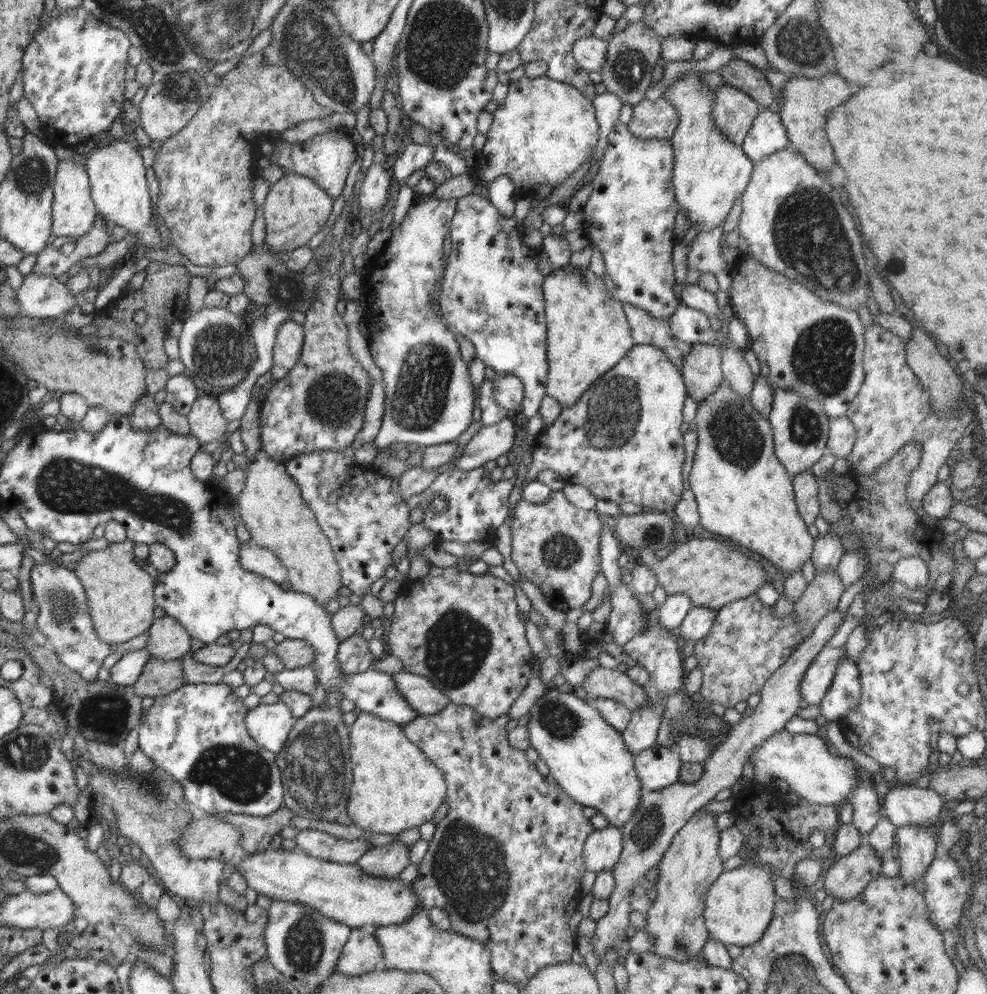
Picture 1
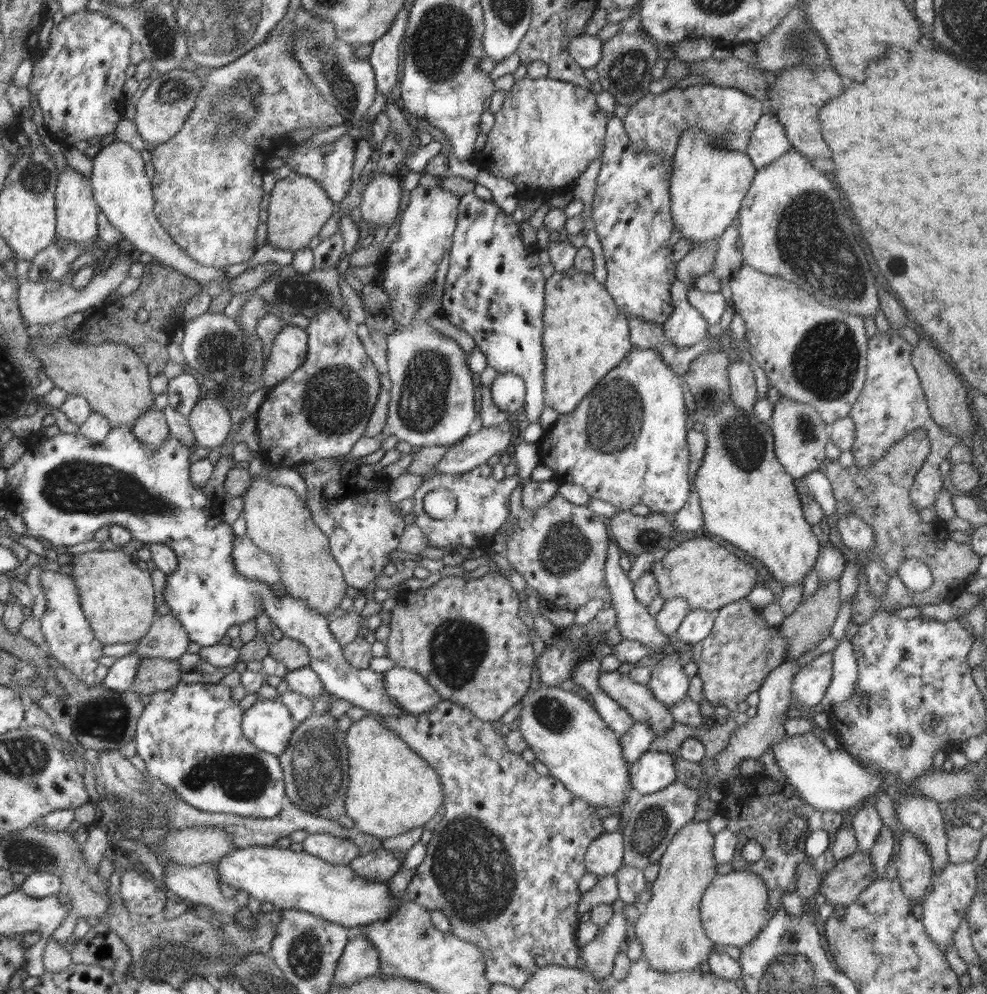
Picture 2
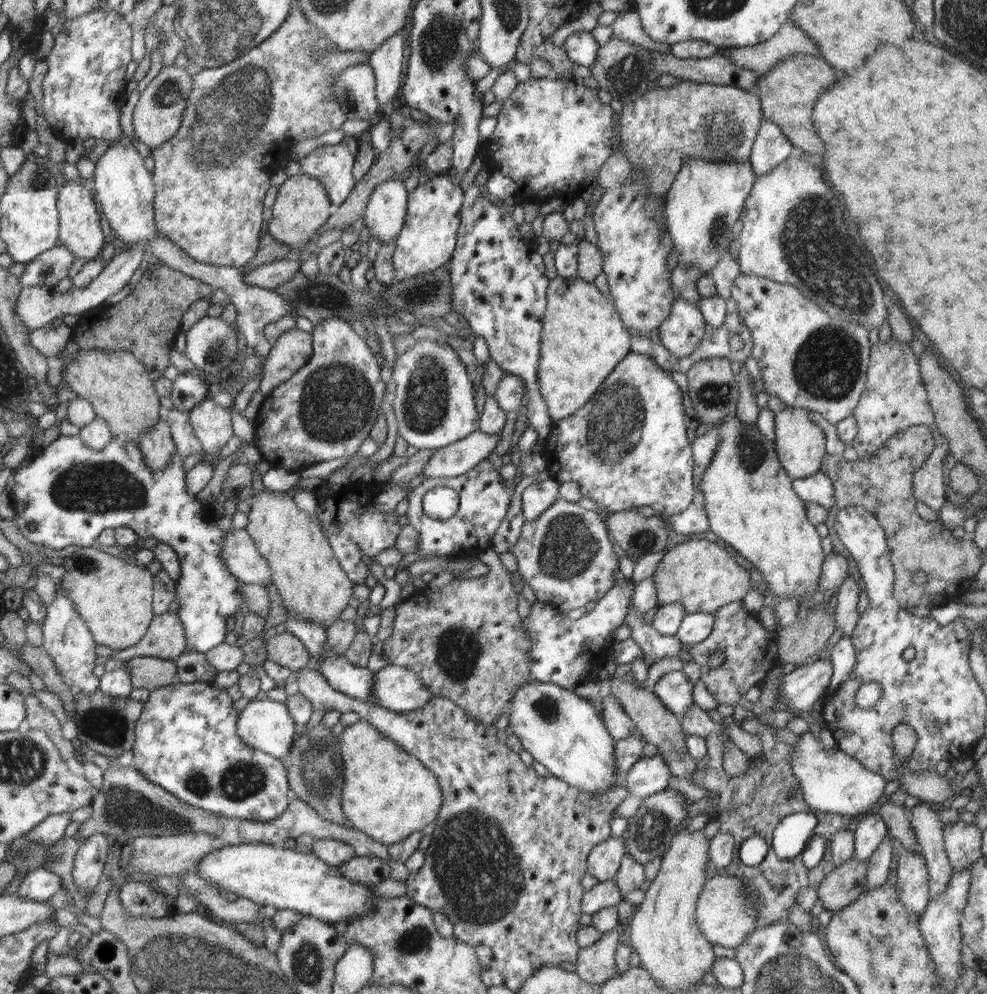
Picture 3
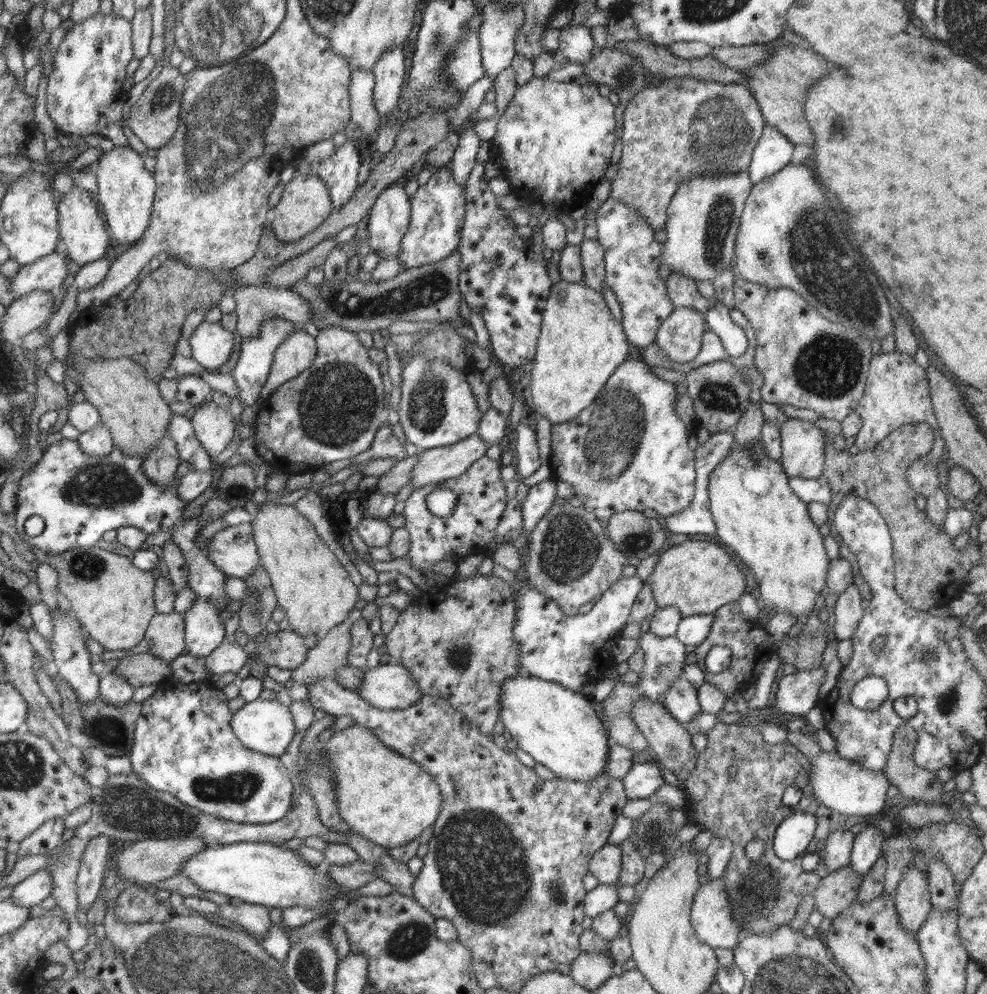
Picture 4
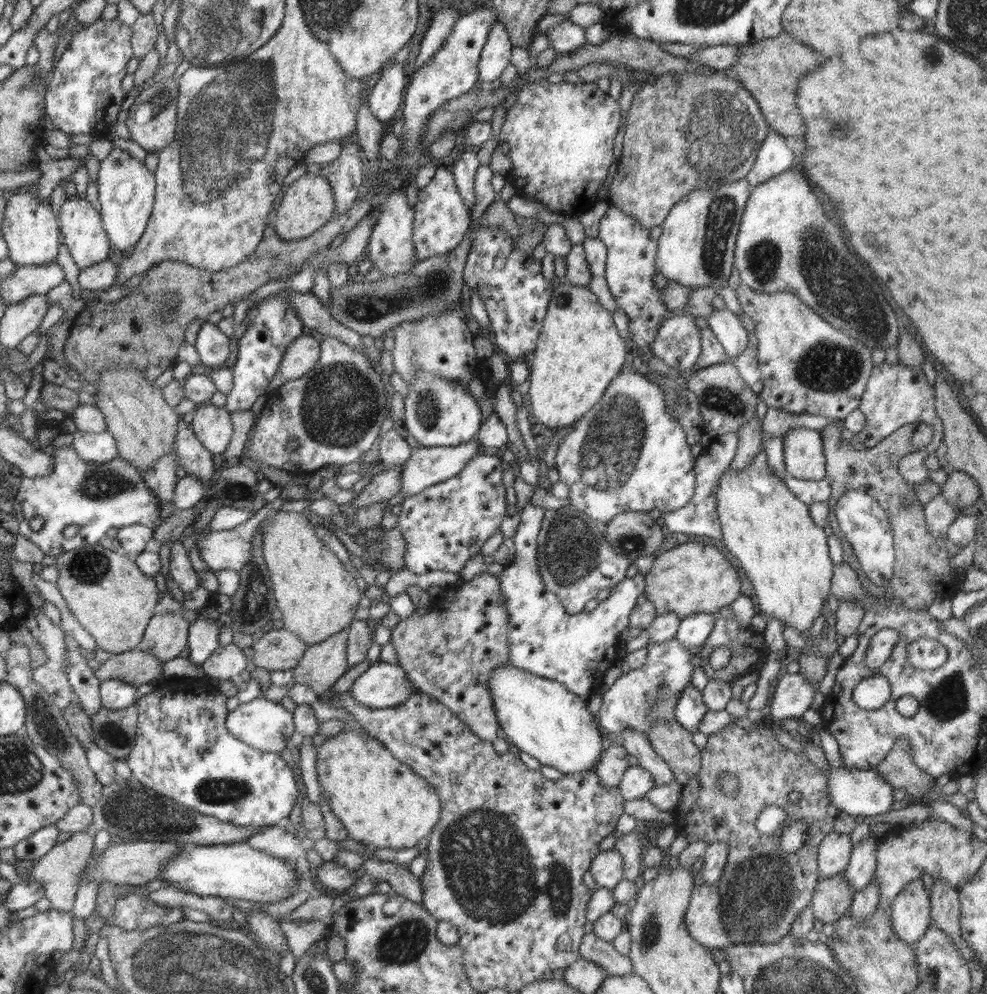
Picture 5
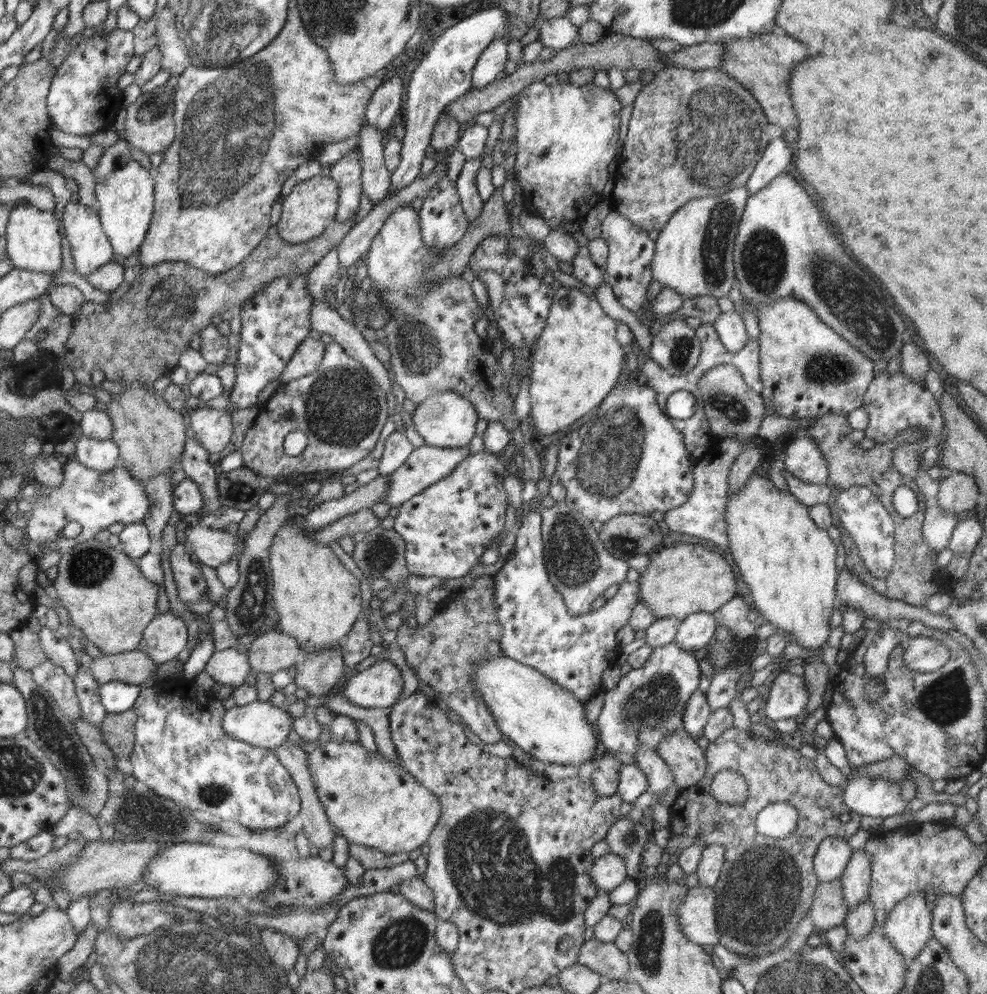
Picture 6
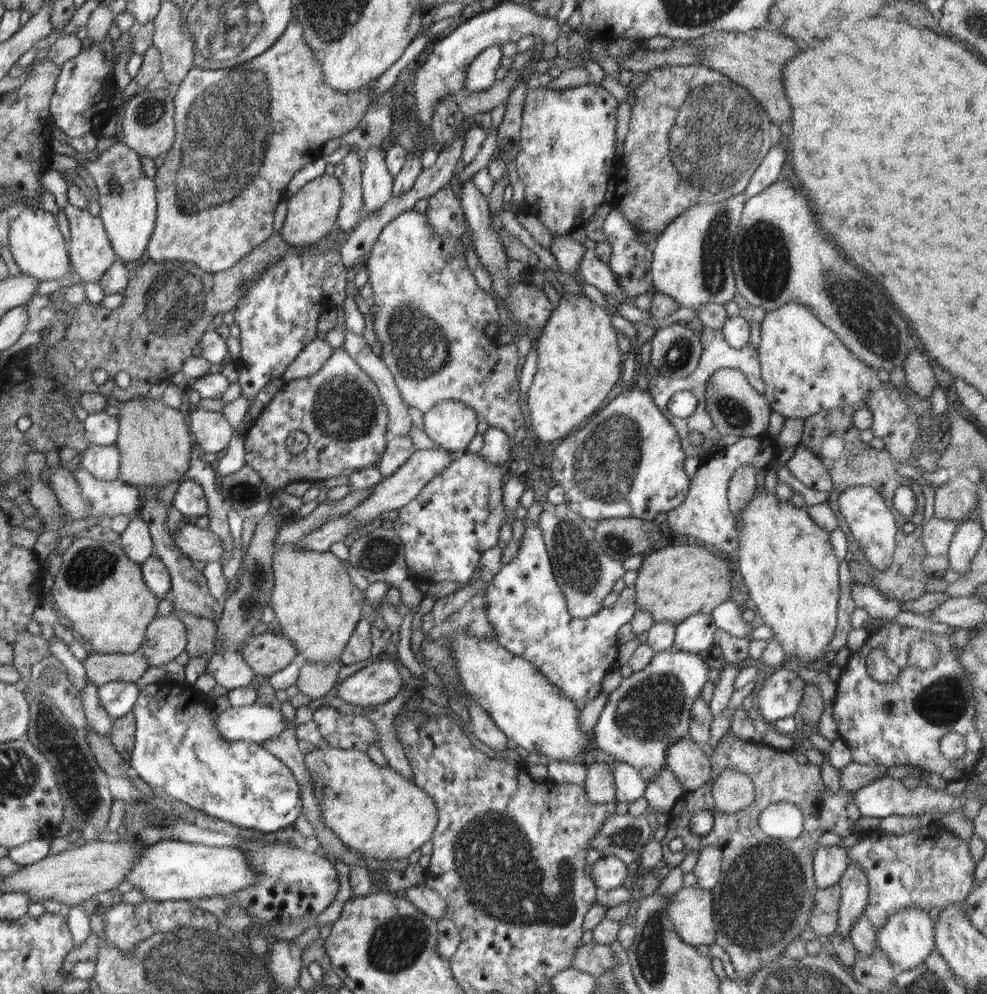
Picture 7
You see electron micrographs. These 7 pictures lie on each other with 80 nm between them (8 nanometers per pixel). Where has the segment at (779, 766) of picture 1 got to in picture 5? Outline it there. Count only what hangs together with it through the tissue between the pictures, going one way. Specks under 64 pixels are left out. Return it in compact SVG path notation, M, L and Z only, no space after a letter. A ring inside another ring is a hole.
M829 762L827 785L828 795L832 799L832 805L846 817L862 819L874 817L876 814L884 814L897 807L893 799L894 788L876 770L853 769L845 765L835 767Z

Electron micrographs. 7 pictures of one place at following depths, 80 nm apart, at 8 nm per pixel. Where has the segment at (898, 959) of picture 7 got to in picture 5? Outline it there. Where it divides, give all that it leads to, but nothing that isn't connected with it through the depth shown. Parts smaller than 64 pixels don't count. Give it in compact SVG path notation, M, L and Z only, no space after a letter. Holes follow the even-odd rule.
M913 880L893 900L889 918L896 938L913 948L931 925L931 902L922 880Z

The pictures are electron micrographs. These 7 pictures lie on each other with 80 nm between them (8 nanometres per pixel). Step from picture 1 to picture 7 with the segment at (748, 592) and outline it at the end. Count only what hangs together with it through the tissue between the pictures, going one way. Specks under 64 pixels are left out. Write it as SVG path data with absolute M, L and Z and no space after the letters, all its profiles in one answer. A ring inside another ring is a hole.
M662 546L644 555L635 581L638 609L652 615L654 622L681 623L691 614L711 613L730 596L730 576L724 560L700 546Z

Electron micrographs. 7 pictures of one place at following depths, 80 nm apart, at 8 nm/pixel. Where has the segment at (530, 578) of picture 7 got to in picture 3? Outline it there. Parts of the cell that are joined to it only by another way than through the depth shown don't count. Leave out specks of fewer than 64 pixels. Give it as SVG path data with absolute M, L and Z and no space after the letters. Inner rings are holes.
M550 476L534 481L522 492L522 510L525 520L538 518L548 506L559 498L559 482ZM626 578L623 584L614 583L597 601L595 608L578 620L562 618L562 613L549 603L534 601L530 615L523 620L524 630L531 640L528 659L531 679L574 690L578 685L585 683L590 666L598 666L601 669L610 658L612 646L616 644L612 632L625 622L635 584L631 578Z

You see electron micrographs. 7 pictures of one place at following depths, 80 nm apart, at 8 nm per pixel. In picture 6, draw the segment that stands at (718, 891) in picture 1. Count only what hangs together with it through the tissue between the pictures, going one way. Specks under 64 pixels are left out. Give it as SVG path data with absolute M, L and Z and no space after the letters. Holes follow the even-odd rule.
M698 884L687 889L678 907L680 932L696 945L718 945L715 893L713 887Z

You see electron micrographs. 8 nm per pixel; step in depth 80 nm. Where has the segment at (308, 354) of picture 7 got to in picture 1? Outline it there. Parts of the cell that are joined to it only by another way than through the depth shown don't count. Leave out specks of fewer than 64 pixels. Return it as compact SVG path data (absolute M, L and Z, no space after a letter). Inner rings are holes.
M289 320L276 330L276 342L273 348L273 365L270 382L285 377L298 362L304 340L304 329L300 324Z

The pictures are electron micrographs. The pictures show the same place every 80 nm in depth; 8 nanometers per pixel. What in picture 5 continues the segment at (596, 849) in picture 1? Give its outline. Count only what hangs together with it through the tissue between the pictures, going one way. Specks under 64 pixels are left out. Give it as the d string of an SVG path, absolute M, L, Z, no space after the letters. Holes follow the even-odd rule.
M614 848L599 851L592 859L589 871L598 887L612 890L623 879L623 858Z

